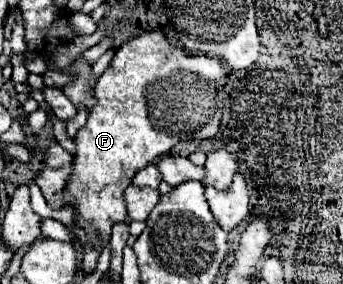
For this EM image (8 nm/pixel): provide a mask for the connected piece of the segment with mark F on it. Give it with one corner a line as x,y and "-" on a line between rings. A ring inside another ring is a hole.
161,30
143,32
127,40
113,56
109,68
99,76
95,86
97,104
89,120
75,138
77,156
73,174
65,188
65,198
75,210
77,224
87,232
101,252
101,238
111,236
115,222
127,220
123,190
131,176
171,152
181,140
209,140
221,130
225,108
221,100
227,72
219,58
189,54
167,42
-
79,212
79,214
77,214

